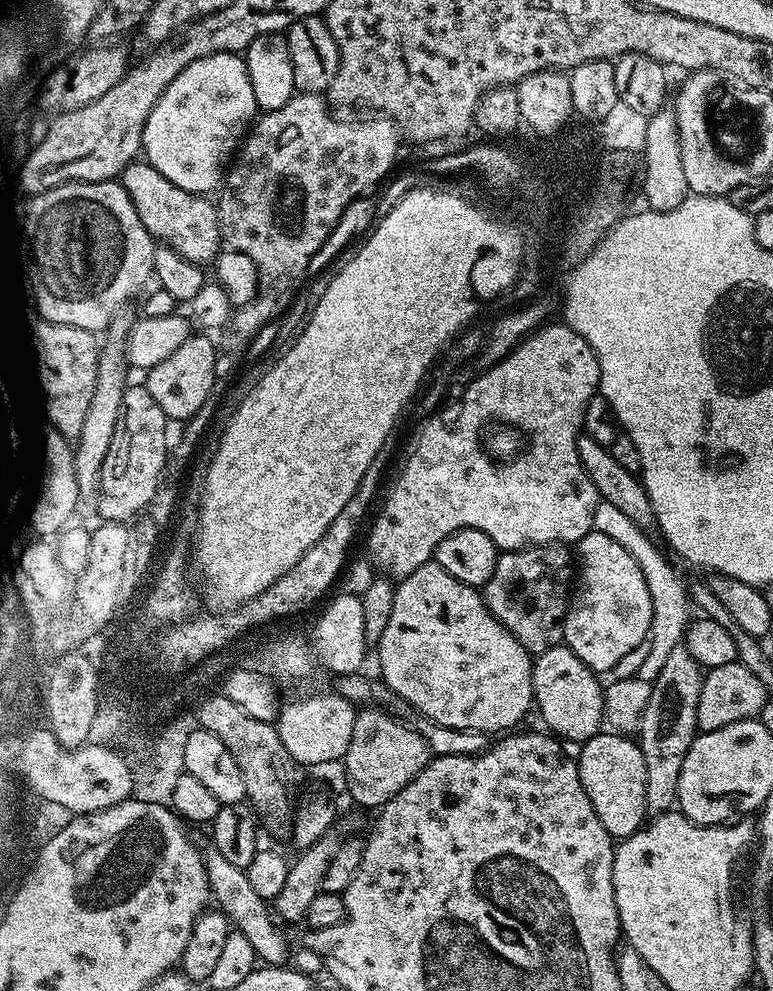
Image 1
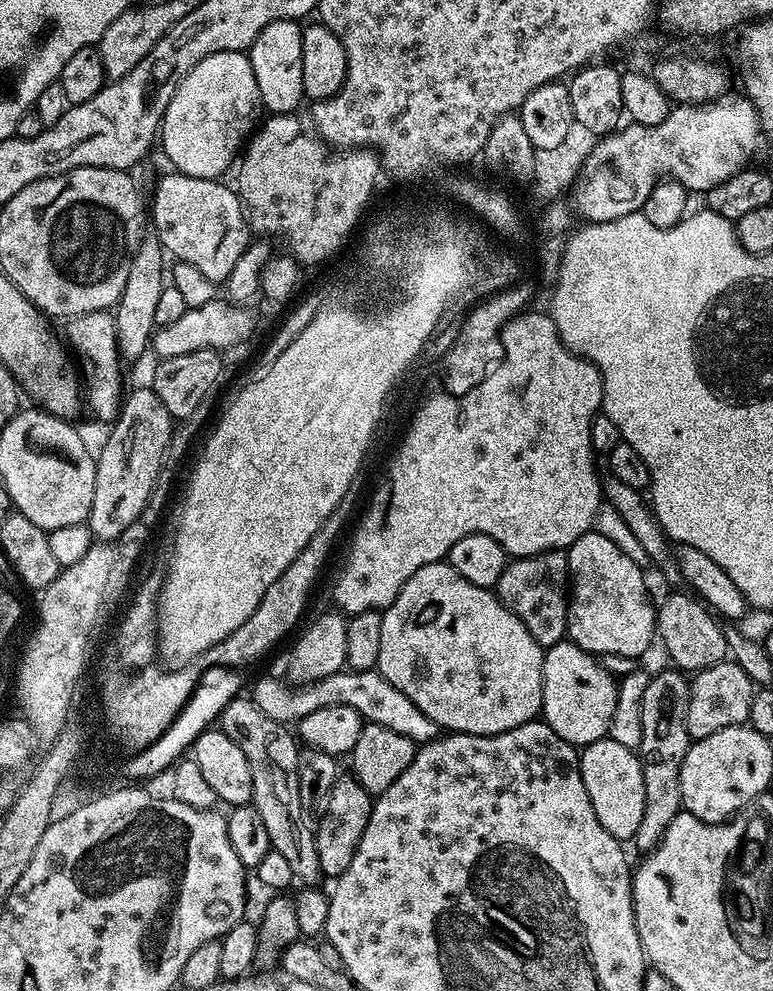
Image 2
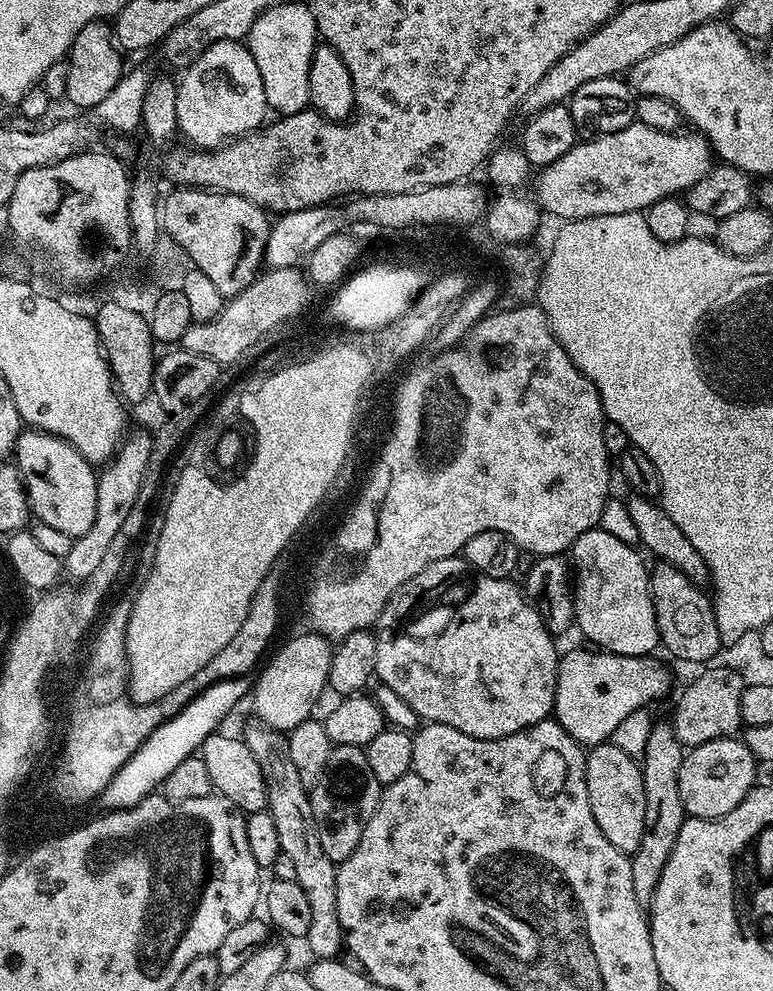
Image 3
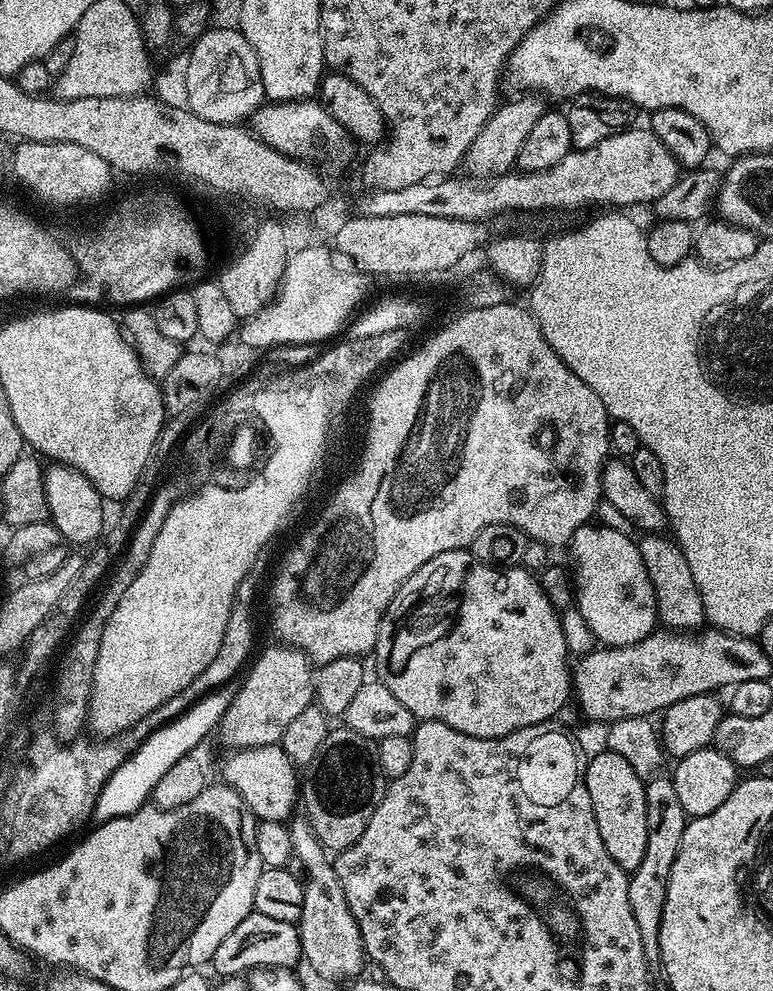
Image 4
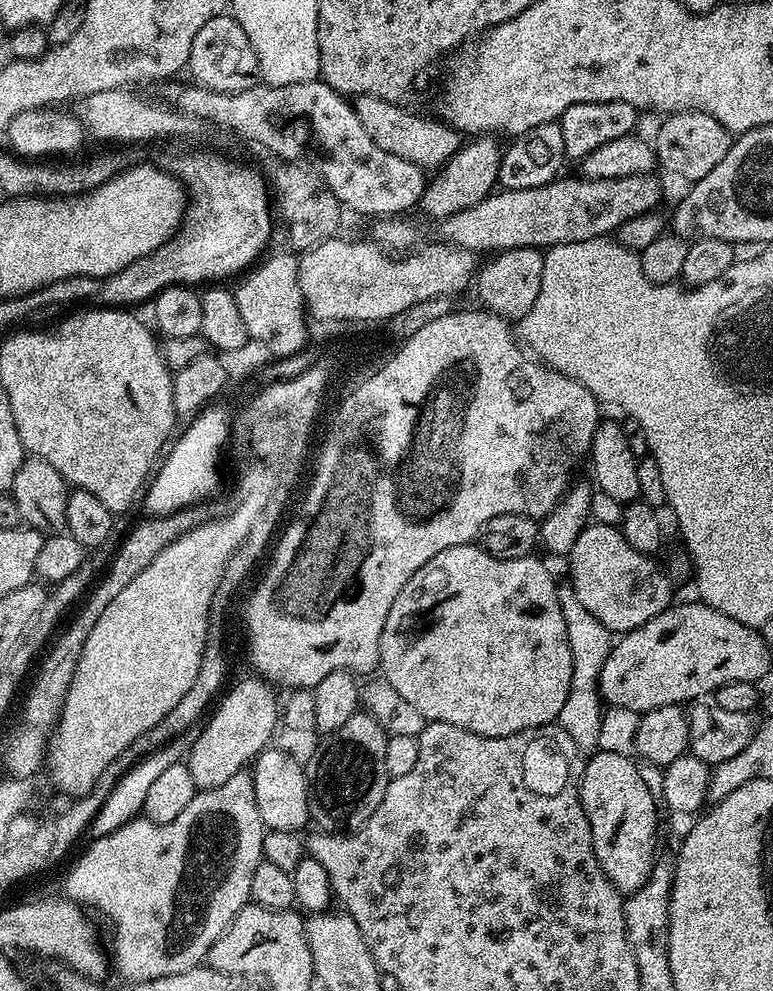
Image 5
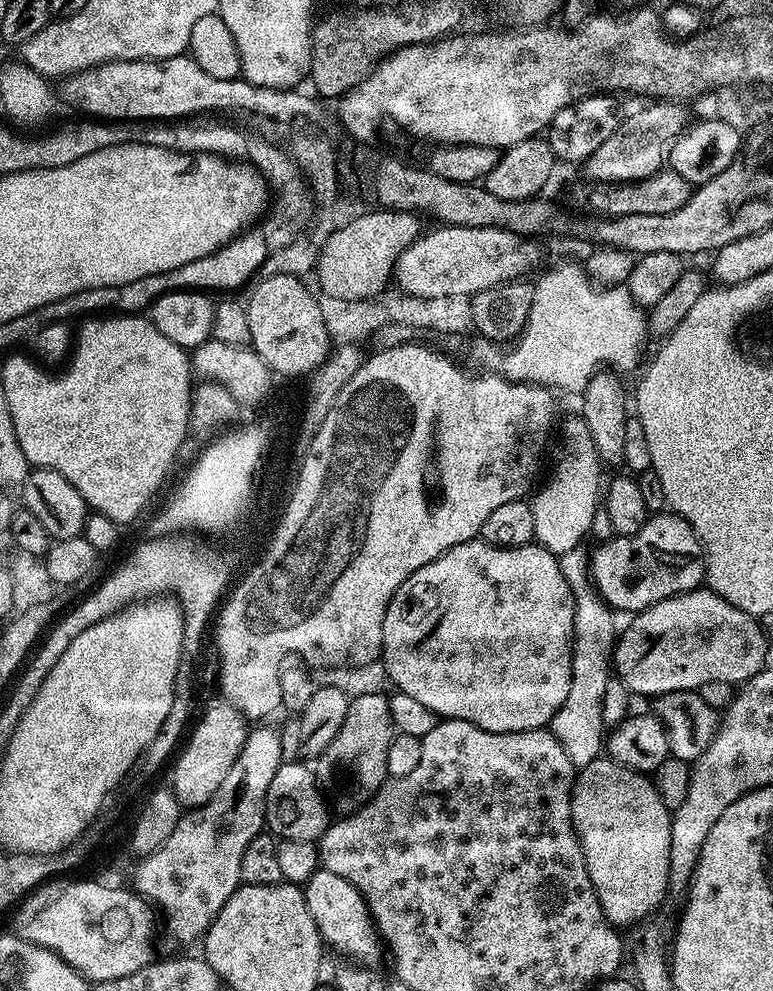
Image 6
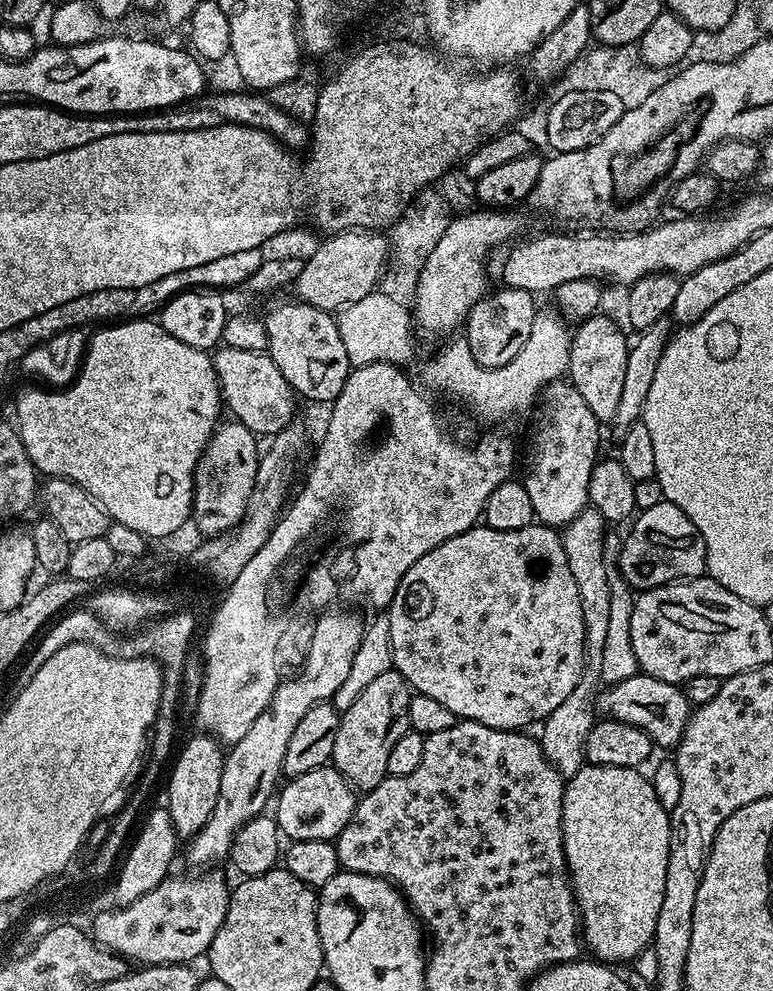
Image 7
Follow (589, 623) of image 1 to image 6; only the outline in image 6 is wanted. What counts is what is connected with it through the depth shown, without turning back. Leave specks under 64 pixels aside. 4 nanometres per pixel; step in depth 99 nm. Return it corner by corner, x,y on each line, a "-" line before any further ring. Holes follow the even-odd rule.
651,518
642,526
642,530
638,530
638,534
613,535
612,540
598,545
592,556
592,580
596,583
594,591
617,613
635,614
671,597
668,592
668,568
656,568
656,532
648,532
648,528
652,528

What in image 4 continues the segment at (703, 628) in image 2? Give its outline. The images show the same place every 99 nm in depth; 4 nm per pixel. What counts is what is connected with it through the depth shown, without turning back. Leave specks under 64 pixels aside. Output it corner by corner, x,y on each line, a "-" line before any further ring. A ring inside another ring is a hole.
644,534
639,537
638,547
642,554
642,566
650,574
650,586
654,586
656,614
665,629
685,634
695,633
705,627
702,594
694,586
694,574
690,574
690,562
675,539
664,534

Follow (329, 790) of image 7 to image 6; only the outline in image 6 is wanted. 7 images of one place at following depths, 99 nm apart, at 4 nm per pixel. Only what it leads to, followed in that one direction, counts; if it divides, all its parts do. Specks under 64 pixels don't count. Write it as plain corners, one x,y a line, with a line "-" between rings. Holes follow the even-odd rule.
285,762
280,765
278,774
270,781
270,790
266,790
266,810
264,823
280,840
319,841
330,823
326,797
316,782
316,773
304,764

